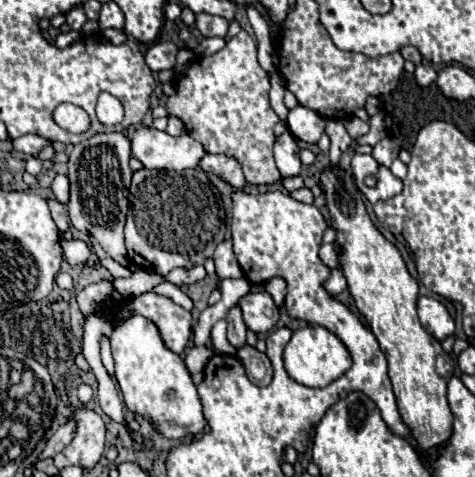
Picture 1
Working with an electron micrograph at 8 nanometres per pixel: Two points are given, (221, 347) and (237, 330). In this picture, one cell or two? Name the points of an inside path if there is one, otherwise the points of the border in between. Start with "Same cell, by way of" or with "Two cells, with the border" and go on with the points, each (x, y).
Two cells, with the border (226, 319), (228, 324), (227, 340), (229, 340), (231, 346), (235, 347), (238, 351)

